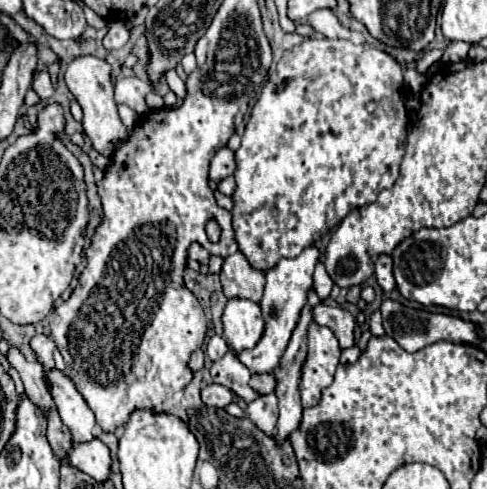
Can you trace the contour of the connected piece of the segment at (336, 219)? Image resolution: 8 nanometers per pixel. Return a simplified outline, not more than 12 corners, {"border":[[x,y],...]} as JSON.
{"border":[[284,52],[236,154],[252,268],[298,256],[398,178],[386,52]]}

